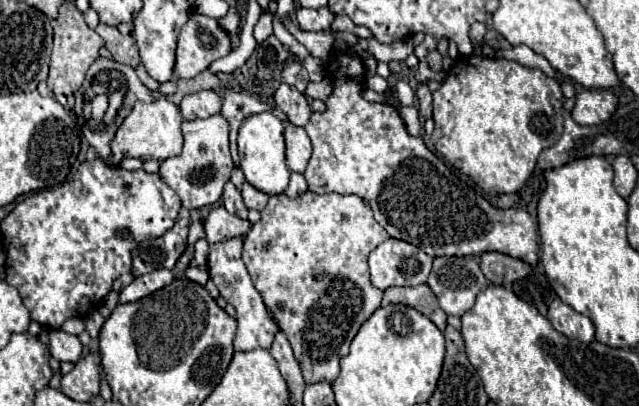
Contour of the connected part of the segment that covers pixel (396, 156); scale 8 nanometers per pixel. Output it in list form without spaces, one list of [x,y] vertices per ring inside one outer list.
[[[341,51],[333,55],[333,63],[327,65],[329,79],[333,77],[333,91],[325,99],[327,109],[311,115],[305,131],[313,145],[311,161],[305,169],[309,191],[317,195],[339,193],[339,195],[361,195],[373,211],[377,223],[393,239],[401,239],[421,247],[431,257],[439,255],[481,255],[487,251],[499,251],[537,265],[539,259],[539,235],[536,220],[523,207],[499,209],[493,207],[479,191],[465,191],[461,179],[425,145],[423,137],[409,135],[399,111],[393,105],[375,105],[363,99],[365,89],[365,65],[355,53]]]

